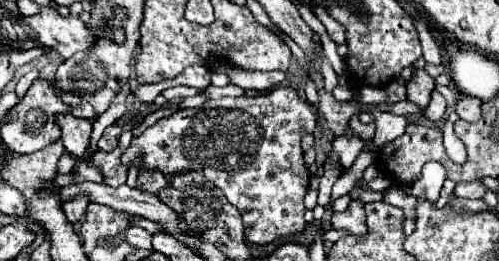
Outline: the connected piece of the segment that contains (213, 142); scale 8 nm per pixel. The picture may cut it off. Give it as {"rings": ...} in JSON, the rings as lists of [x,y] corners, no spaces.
{"rings":[[[278,87],[266,95],[258,97],[222,97],[210,99],[200,107],[176,109],[174,115],[158,119],[150,129],[128,145],[122,153],[122,163],[126,167],[138,165],[138,169],[160,171],[162,175],[176,175],[184,171],[202,171],[204,177],[214,183],[226,199],[242,213],[246,239],[252,243],[272,243],[280,237],[300,233],[304,229],[304,195],[308,191],[310,173],[302,159],[302,135],[314,133],[316,117],[310,111],[310,105],[302,101],[292,87]]]}

